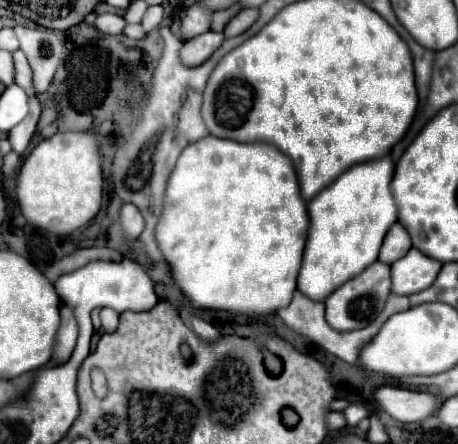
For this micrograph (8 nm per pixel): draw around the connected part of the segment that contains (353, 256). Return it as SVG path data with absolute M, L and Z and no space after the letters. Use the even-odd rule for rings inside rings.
M388 156L362 162L346 170L334 184L308 202L310 234L298 274L298 290L312 300L326 300L334 288L378 260L386 232L396 222L396 202L390 190L394 162Z

